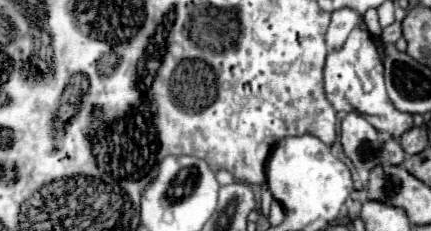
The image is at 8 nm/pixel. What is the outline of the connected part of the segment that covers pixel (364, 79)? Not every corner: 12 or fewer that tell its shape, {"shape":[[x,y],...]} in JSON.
{"shape":[[368,31],[328,53],[324,89],[336,111],[362,113],[400,137],[412,115],[392,107]]}

